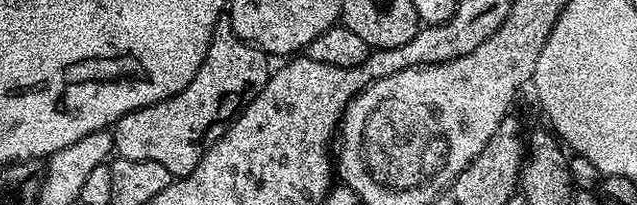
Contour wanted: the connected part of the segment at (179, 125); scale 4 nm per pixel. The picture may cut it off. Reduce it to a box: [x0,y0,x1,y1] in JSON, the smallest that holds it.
[110,16,269,179]

